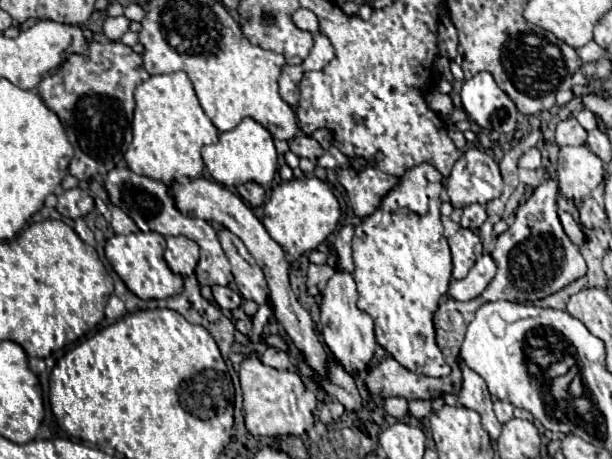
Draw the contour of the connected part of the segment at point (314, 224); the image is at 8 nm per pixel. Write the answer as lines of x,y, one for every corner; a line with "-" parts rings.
318,177
293,178
281,182
273,188
268,203
264,205
264,227
270,233
270,237
284,249
286,261
294,269
300,267
300,257
304,253
314,251
320,243
328,239
330,233
334,233
338,219
340,219
338,199
334,197
332,189

